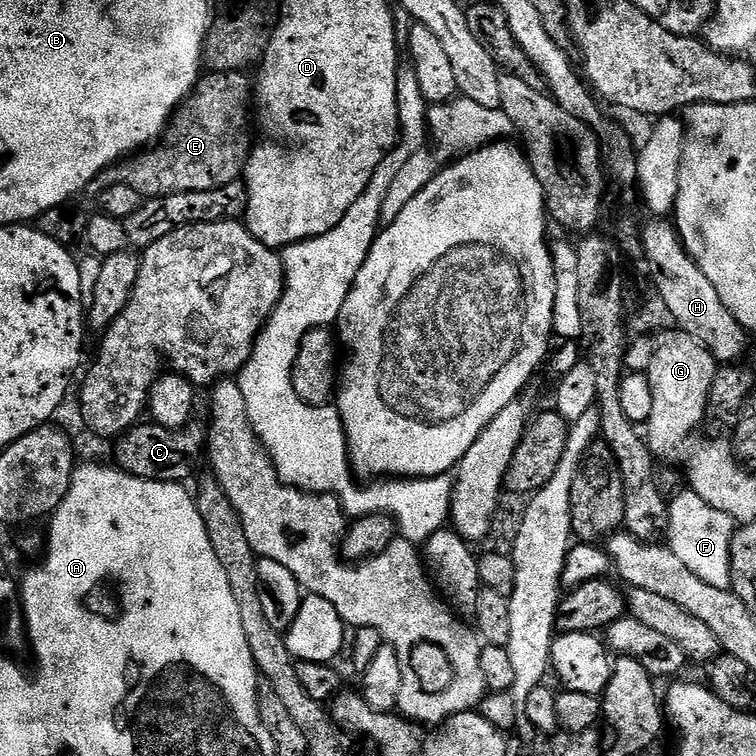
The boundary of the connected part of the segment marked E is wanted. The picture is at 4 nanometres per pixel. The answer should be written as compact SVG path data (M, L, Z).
M244 72L205 75L173 115L162 136L164 144L157 143L111 168L104 168L88 183L87 195L98 198L110 186L125 184L138 190L145 200L153 200L194 190L218 190L241 179L254 147L254 139L248 133L247 104L247 100L253 99L254 92L246 77Z

